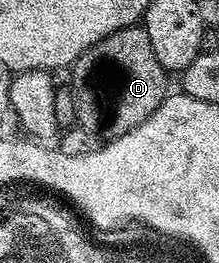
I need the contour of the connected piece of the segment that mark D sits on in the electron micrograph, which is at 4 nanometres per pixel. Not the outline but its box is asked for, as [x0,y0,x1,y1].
[74,24,170,140]

